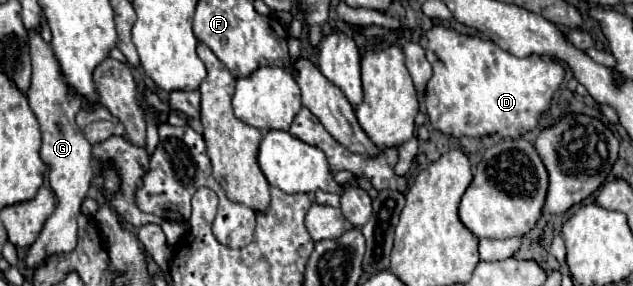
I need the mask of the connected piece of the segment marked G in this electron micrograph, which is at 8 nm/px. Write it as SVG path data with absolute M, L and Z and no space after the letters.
M30 29L28 39L30 39L30 59L32 59L32 81L28 89L28 101L42 129L40 159L50 169L48 181L58 197L56 211L48 217L40 237L34 241L34 245L26 255L28 267L36 267L36 261L42 261L44 257L48 257L48 253L68 253L76 247L80 205L86 199L94 177L94 163L92 163L94 159L92 159L92 145L80 133L80 127L76 123L76 113L82 109L86 99L70 89L50 43L42 39L40 31Z

